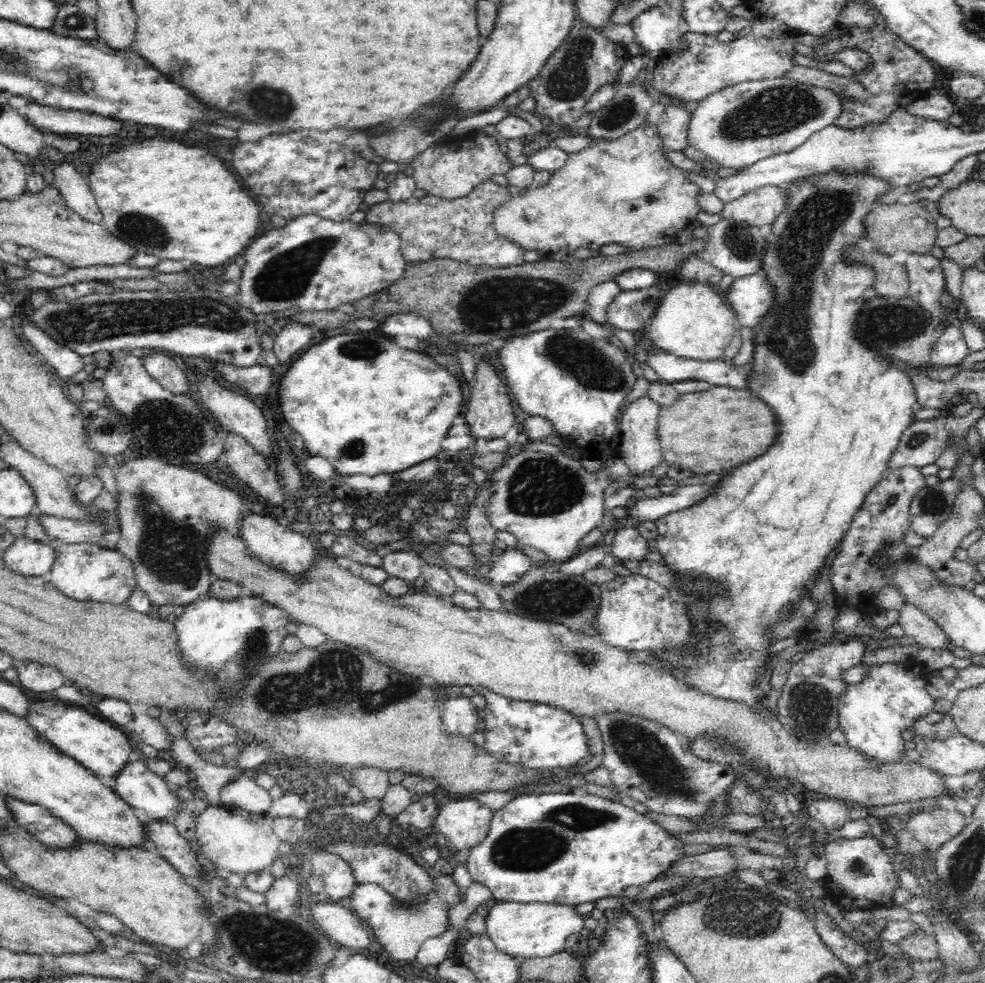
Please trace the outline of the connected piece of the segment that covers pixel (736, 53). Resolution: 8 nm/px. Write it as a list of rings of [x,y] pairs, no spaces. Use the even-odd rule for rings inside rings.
[[[756,14],[749,21],[752,27],[750,32],[730,42],[721,42],[714,36],[701,35],[689,30],[686,33],[686,44],[682,46],[684,52],[681,52],[681,50],[678,50],[678,52],[669,52],[669,50],[661,52],[657,58],[650,60],[648,68],[642,70],[639,80],[664,100],[666,98],[682,98],[684,102],[692,102],[692,100],[703,101],[711,94],[727,86],[740,84],[740,82],[787,76],[792,68],[798,66],[792,62],[792,55],[797,53],[792,49],[792,43],[794,42],[792,33],[796,29],[788,28],[783,22],[775,18],[759,14]]]

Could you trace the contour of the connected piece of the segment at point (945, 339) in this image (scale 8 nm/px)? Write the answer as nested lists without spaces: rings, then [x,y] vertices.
[[[956,326],[944,327],[930,350],[929,362],[925,368],[960,365],[969,353],[963,331]]]

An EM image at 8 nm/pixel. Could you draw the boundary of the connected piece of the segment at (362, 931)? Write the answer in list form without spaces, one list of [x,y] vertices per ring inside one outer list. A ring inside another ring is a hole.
[[[329,900],[310,904],[310,919],[338,947],[352,950],[370,947],[371,929],[348,907]]]

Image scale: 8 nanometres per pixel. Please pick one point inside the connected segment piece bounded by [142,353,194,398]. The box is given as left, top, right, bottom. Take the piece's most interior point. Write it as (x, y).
(160, 365)

